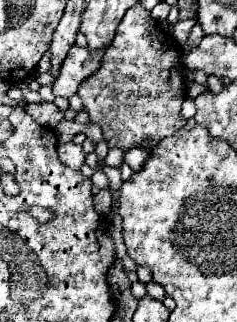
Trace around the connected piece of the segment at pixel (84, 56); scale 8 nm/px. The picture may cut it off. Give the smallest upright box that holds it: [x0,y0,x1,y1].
[52,46,104,98]

